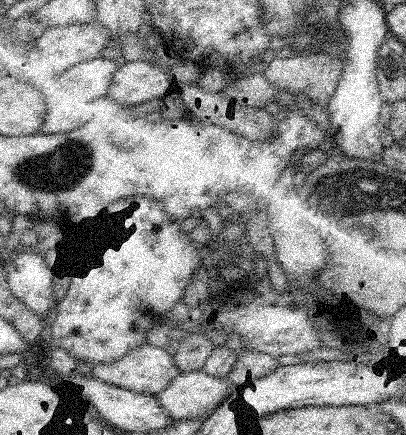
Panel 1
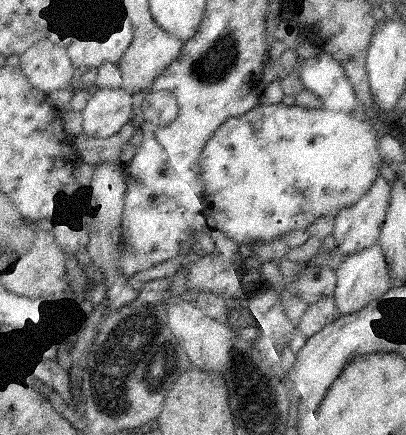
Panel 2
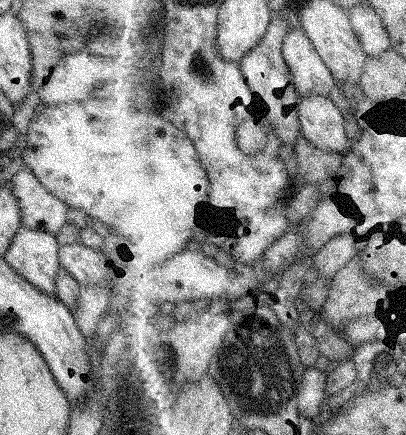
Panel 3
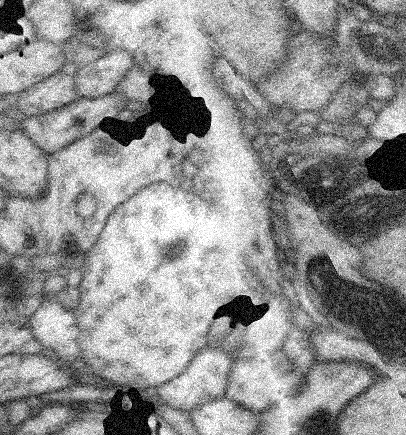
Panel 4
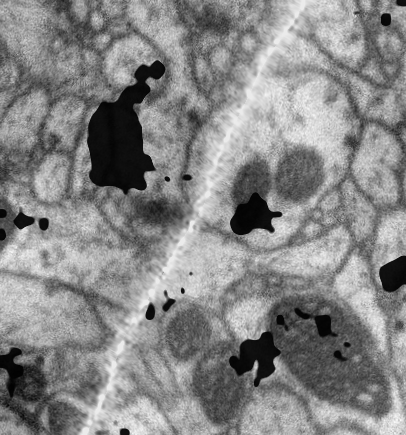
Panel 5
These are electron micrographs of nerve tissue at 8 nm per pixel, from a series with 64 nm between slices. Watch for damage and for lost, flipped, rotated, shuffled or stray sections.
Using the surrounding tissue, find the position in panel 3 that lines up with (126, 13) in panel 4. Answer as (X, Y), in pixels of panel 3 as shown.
(386, 151)

